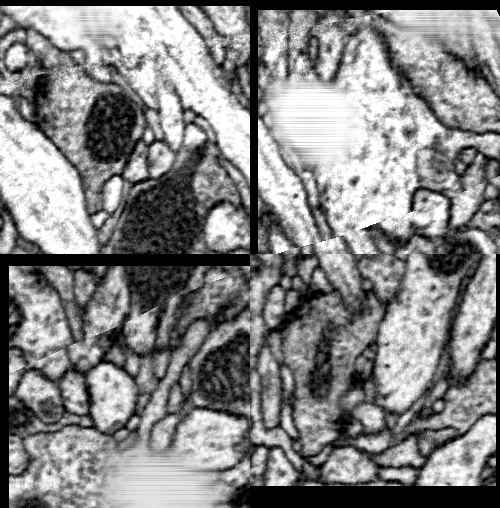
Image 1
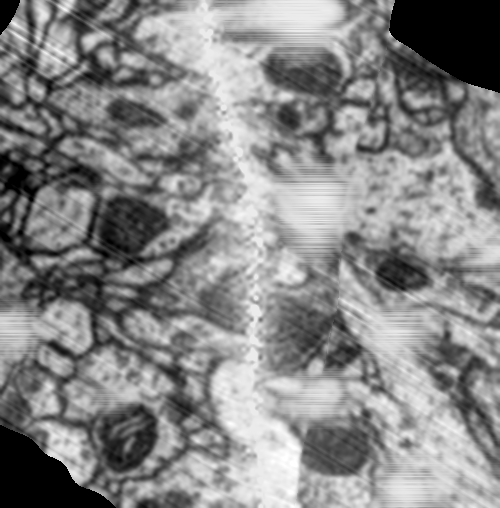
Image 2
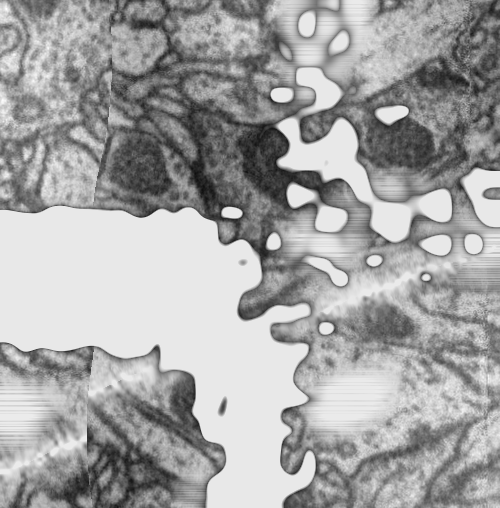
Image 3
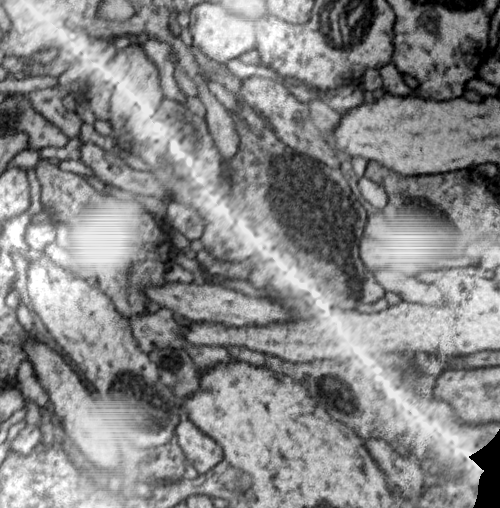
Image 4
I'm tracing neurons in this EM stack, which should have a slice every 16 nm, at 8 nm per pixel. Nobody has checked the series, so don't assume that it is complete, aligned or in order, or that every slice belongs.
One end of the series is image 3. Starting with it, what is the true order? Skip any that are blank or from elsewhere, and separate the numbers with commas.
3, 2, 4, 1

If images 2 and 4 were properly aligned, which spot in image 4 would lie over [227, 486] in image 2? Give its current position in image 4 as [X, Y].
[443, 70]

